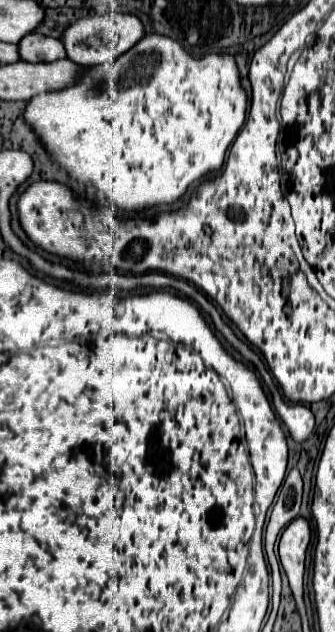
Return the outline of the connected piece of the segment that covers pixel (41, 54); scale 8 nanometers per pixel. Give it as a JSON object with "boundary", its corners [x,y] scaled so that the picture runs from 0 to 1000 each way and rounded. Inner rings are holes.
{"boundary":[[[90,52],[60,68],[60,87],[72,97],[125,100],[125,97],[173,97],[197,90],[191,71],[179,62],[137,59],[125,52]]]}

